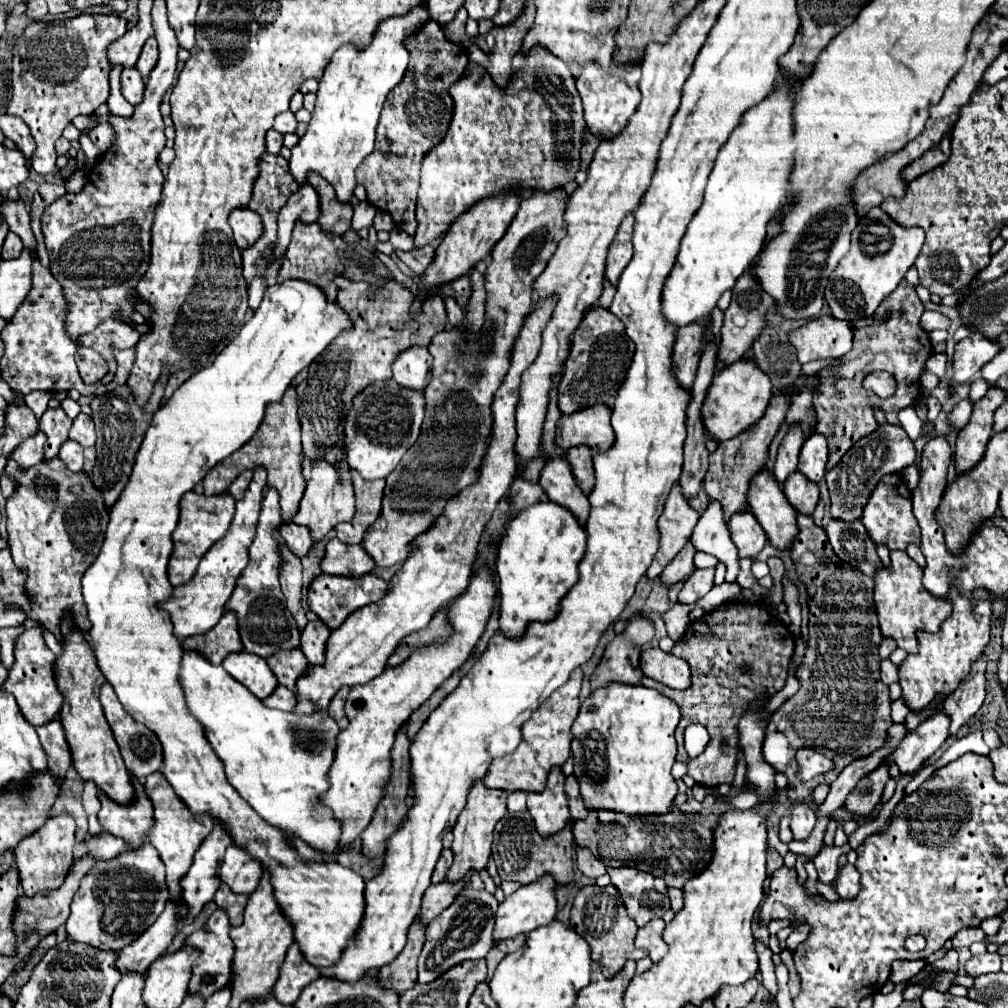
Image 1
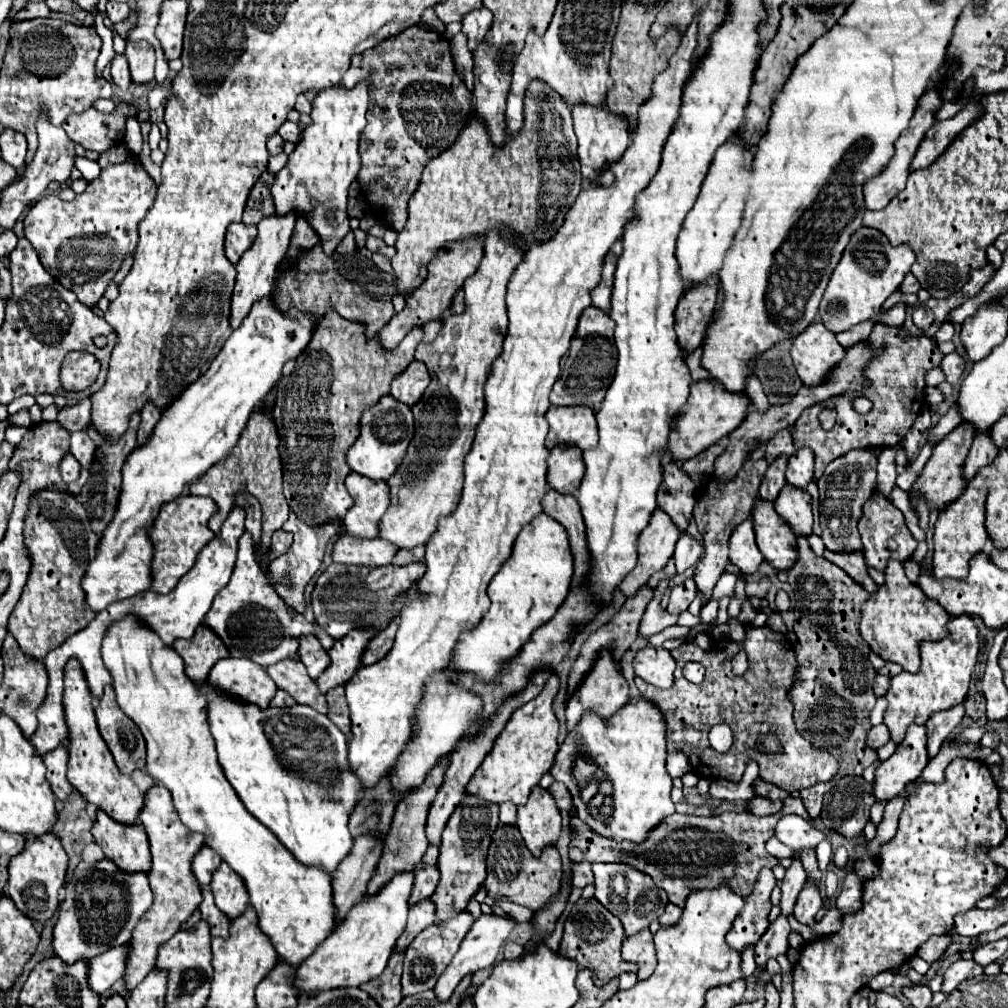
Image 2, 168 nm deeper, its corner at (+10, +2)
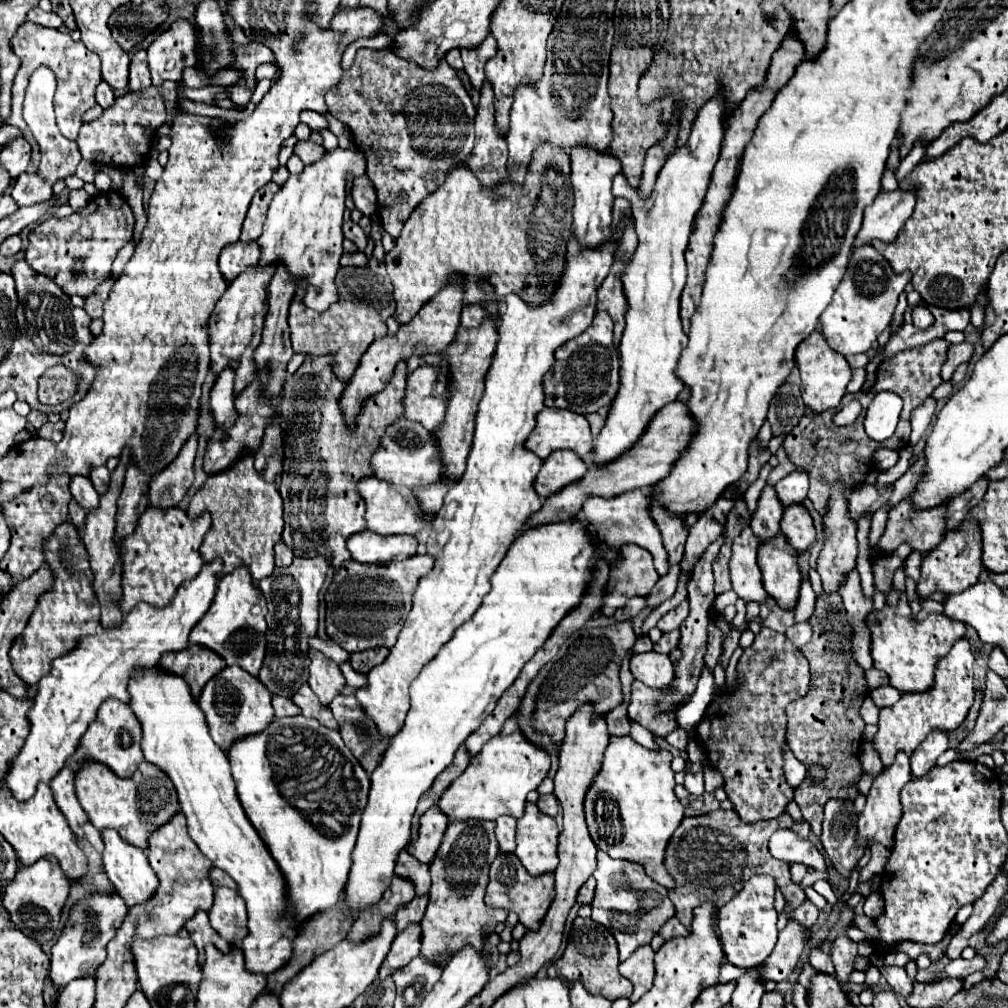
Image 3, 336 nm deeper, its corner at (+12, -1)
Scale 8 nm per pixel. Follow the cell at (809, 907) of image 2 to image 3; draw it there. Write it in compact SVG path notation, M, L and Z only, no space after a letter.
M789 918L787 926L779 932L779 940L771 952L771 956L763 962L765 966L765 980L787 980L795 968L797 962L807 946L809 938L807 938L807 928L803 924L799 924L797 920Z

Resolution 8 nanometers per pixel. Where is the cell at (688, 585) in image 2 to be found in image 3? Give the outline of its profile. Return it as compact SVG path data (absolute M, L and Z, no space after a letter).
M683 600L677 608L673 608L671 612L667 612L659 622L657 622L657 628L661 632L671 632L675 628L679 628L683 624L683 620L687 618L689 614L689 600Z

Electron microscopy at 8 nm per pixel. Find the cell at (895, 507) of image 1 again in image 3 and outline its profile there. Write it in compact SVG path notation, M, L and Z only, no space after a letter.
M903 542L897 550L893 552L881 552L877 548L869 548L869 560L873 566L873 576L875 576L875 586L881 592L889 592L891 590L891 582L893 582L893 574L895 570L905 562L905 558L911 554L911 546L907 542Z

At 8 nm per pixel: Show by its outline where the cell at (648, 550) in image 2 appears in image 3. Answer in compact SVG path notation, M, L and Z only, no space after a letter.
M625 544L621 548L621 560L611 568L609 590L601 612L605 616L613 616L629 598L649 594L657 580L659 576L655 572L651 552L637 544Z

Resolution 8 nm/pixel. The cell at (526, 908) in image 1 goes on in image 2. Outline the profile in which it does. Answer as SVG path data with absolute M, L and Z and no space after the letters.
M481 915L473 925L471 925L471 931L465 935L459 951L455 953L455 957L451 959L451 963L447 965L447 969L443 971L443 975L439 975L437 979L437 985L433 989L435 997L439 1001L447 1001L451 999L455 987L459 985L459 981L463 981L463 977L467 975L473 975L475 971L481 971L481 969L487 969L491 965L497 963L497 955L503 947L503 941L507 939L507 935L511 933L511 929L515 927L517 923L509 917L509 915Z

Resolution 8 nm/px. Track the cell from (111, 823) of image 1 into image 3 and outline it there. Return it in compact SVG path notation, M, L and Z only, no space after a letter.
M105 828L101 832L105 850L103 850L103 868L107 872L107 878L111 880L111 884L115 886L115 890L123 896L123 900L127 902L127 906L135 906L145 902L145 898L153 896L153 890L157 888L157 876L153 874L153 868L147 862L147 856L143 850L139 850L137 846L125 842L115 830Z

